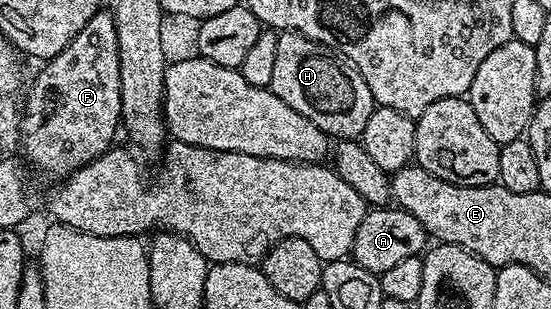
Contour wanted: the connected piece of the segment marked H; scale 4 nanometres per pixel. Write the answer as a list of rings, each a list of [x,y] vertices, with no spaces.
[[[282,31],[278,35],[279,47],[275,50],[275,70],[271,74],[269,88],[291,110],[299,110],[303,118],[311,118],[319,130],[323,130],[330,138],[357,138],[360,137],[363,126],[367,126],[367,118],[371,118],[374,110],[373,95],[371,90],[367,90],[367,82],[363,82],[363,74],[346,56],[336,52],[334,48],[329,48],[326,44],[321,44],[318,40],[307,38],[298,32]]]

